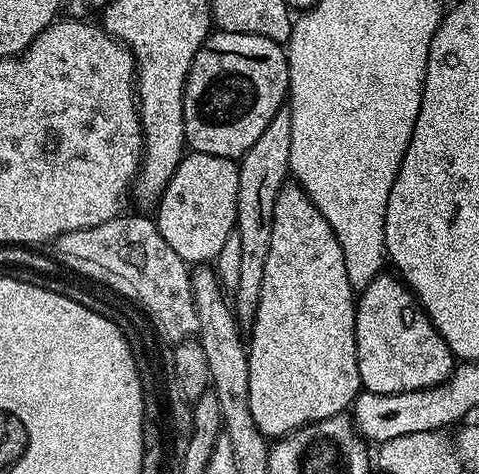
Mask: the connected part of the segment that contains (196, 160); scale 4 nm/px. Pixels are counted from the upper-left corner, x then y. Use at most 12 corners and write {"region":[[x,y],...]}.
{"region":[[186,153],[155,203],[159,236],[209,264],[237,228],[238,163]]}

